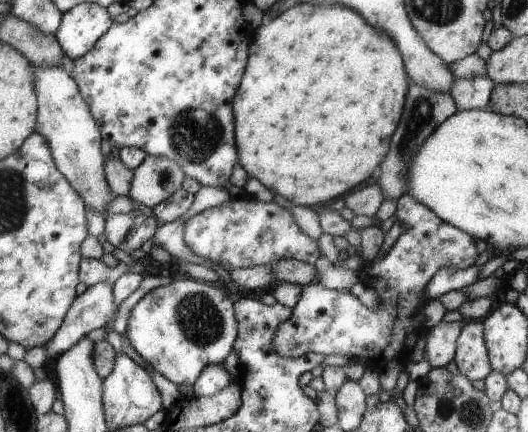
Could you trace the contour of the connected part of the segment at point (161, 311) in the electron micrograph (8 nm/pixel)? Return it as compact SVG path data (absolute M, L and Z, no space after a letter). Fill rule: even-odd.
M190 276L146 293L130 313L124 335L138 355L170 382L193 385L210 363L222 363L236 340L232 299L220 287Z

